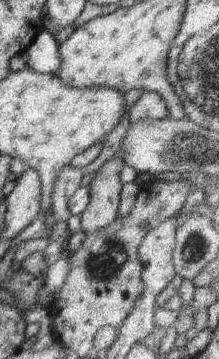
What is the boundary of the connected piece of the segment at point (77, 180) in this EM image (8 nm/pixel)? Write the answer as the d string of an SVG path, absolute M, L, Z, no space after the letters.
M71 164L57 173L57 179L53 183L53 193L51 193L51 207L53 207L55 220L67 221L71 217L69 199L80 186L86 184L86 180L83 171L71 167Z

